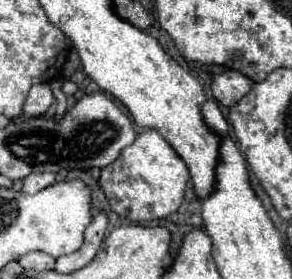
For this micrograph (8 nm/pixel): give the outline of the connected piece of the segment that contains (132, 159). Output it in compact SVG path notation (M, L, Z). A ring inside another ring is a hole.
M156 130L138 134L136 142L124 148L120 158L100 172L100 184L112 210L130 222L164 220L166 216L174 214L184 200L188 180L188 166Z

